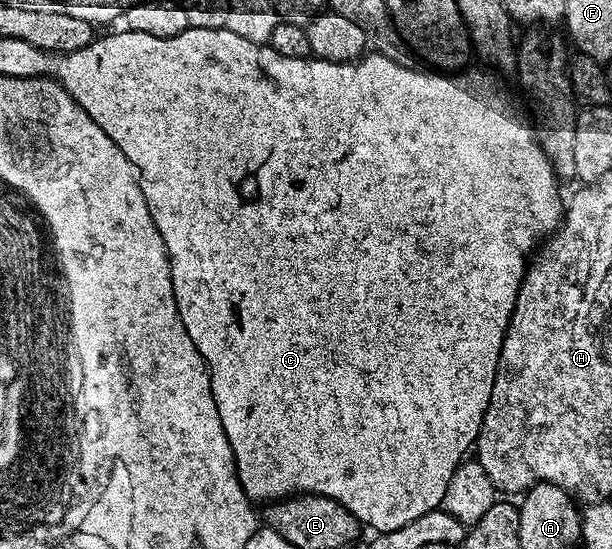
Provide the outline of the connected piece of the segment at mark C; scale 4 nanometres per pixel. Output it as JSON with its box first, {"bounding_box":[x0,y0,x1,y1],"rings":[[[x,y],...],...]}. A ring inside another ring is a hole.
{"bounding_box":[53,28,564,532],"rings":[[[190,28],[180,32],[180,36],[167,38],[148,36],[148,32],[127,30],[109,33],[103,38],[102,35],[95,37],[93,42],[89,42],[76,52],[59,57],[55,61],[58,63],[55,64],[53,73],[57,81],[66,87],[72,100],[76,100],[76,104],[80,104],[80,108],[84,108],[84,112],[88,112],[88,116],[92,116],[92,120],[96,120],[96,124],[100,124],[100,128],[108,132],[108,140],[112,140],[112,144],[116,144],[116,148],[120,148],[124,156],[128,156],[130,163],[138,170],[138,183],[144,192],[148,212],[152,212],[152,220],[168,252],[172,288],[176,292],[176,308],[180,308],[180,320],[184,320],[184,328],[188,328],[188,332],[194,335],[196,348],[200,356],[204,356],[210,369],[210,391],[216,400],[216,412],[220,416],[220,424],[224,424],[228,444],[232,446],[234,467],[246,497],[255,503],[270,504],[275,500],[296,494],[328,496],[344,504],[344,508],[348,508],[348,512],[352,512],[352,516],[356,516],[363,527],[371,526],[374,532],[404,528],[404,524],[412,524],[412,520],[439,509],[443,505],[445,492],[448,490],[453,474],[457,472],[458,467],[478,441],[482,417],[490,407],[496,364],[514,311],[518,289],[521,288],[522,278],[526,275],[528,259],[535,253],[540,240],[553,235],[564,217],[564,194],[562,198],[561,192],[558,191],[560,179],[554,173],[548,156],[544,156],[540,148],[535,127],[527,119],[526,123],[514,111],[509,96],[501,94],[497,84],[492,79],[486,78],[482,70],[467,69],[466,78],[451,76],[446,72],[425,74],[422,70],[413,70],[412,67],[406,66],[405,61],[397,62],[377,52],[367,52],[352,62],[326,62],[322,58],[313,56],[309,58],[280,56],[280,52],[267,49],[263,43],[244,40],[244,36],[236,36],[236,32],[228,29]]]}

